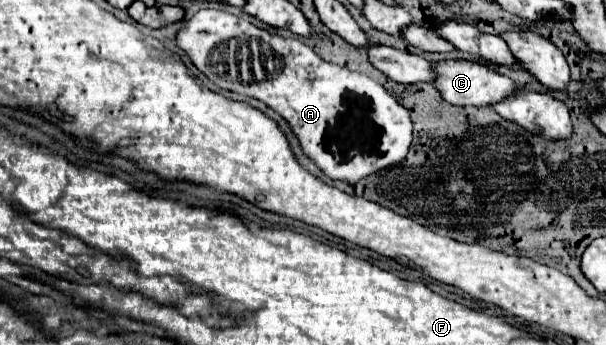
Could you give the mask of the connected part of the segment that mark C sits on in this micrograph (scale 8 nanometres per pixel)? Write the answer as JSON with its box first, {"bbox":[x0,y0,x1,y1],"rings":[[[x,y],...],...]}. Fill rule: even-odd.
{"bbox":[431,59,517,107],"rings":[[[451,59],[451,61],[437,61],[431,65],[431,69],[435,71],[435,89],[441,93],[441,97],[451,103],[451,105],[475,105],[475,107],[483,107],[483,105],[493,105],[499,99],[505,99],[507,95],[515,93],[517,87],[515,83],[501,75],[499,71],[481,65],[481,63],[473,63],[473,61],[463,61],[463,59]]]}

